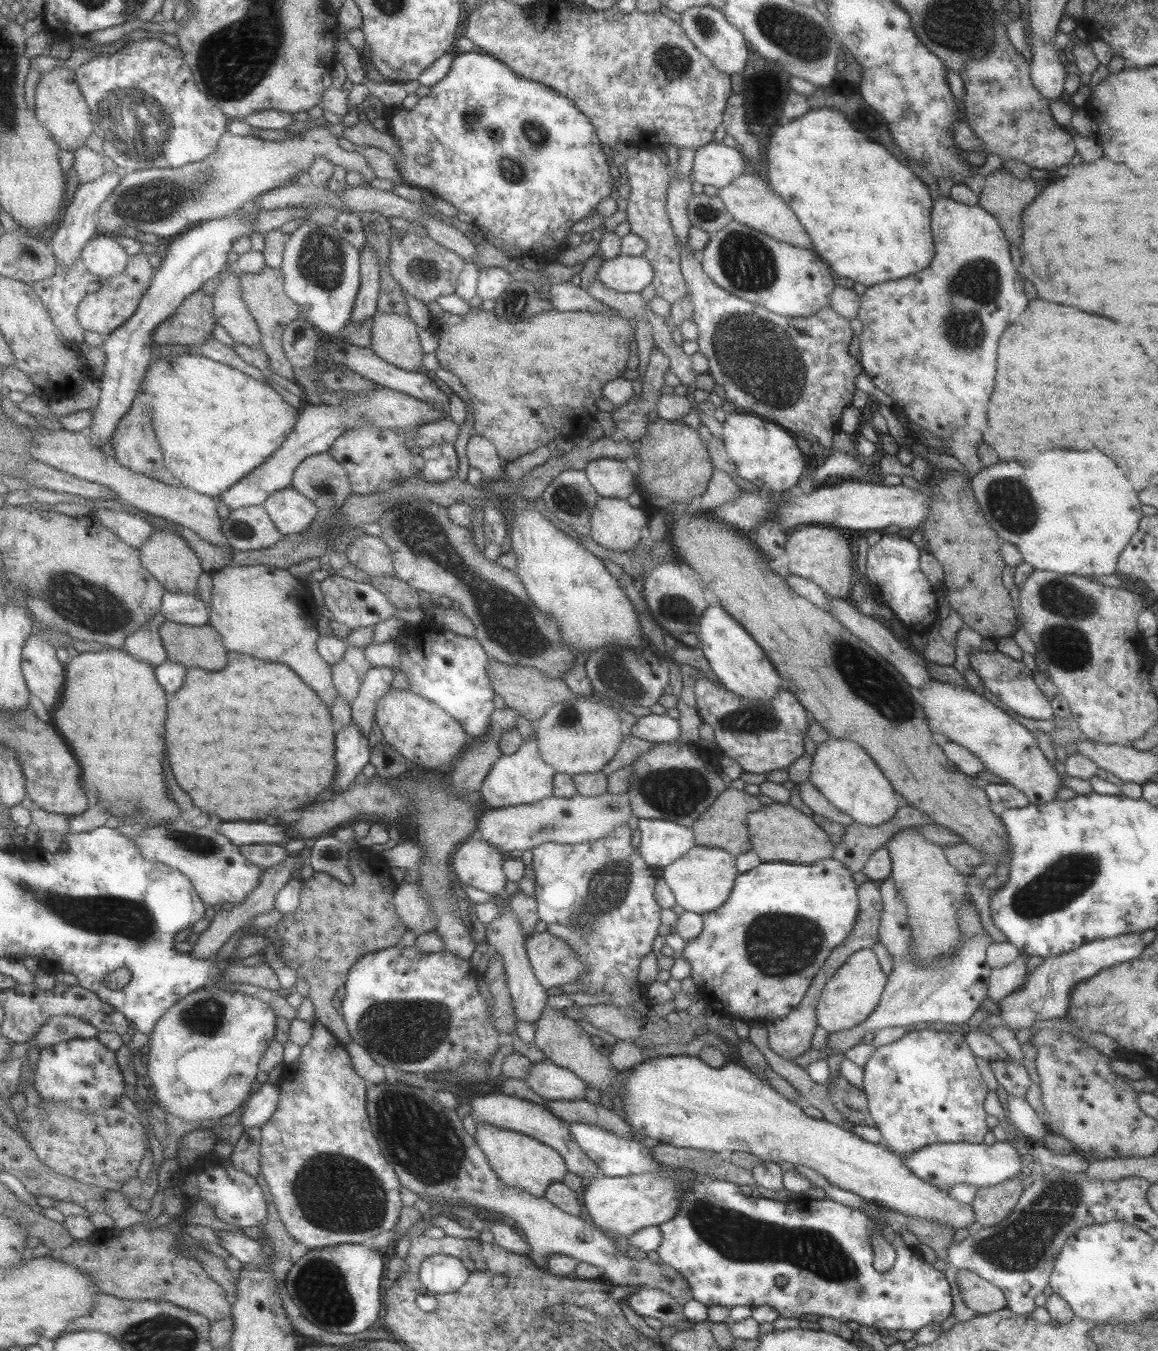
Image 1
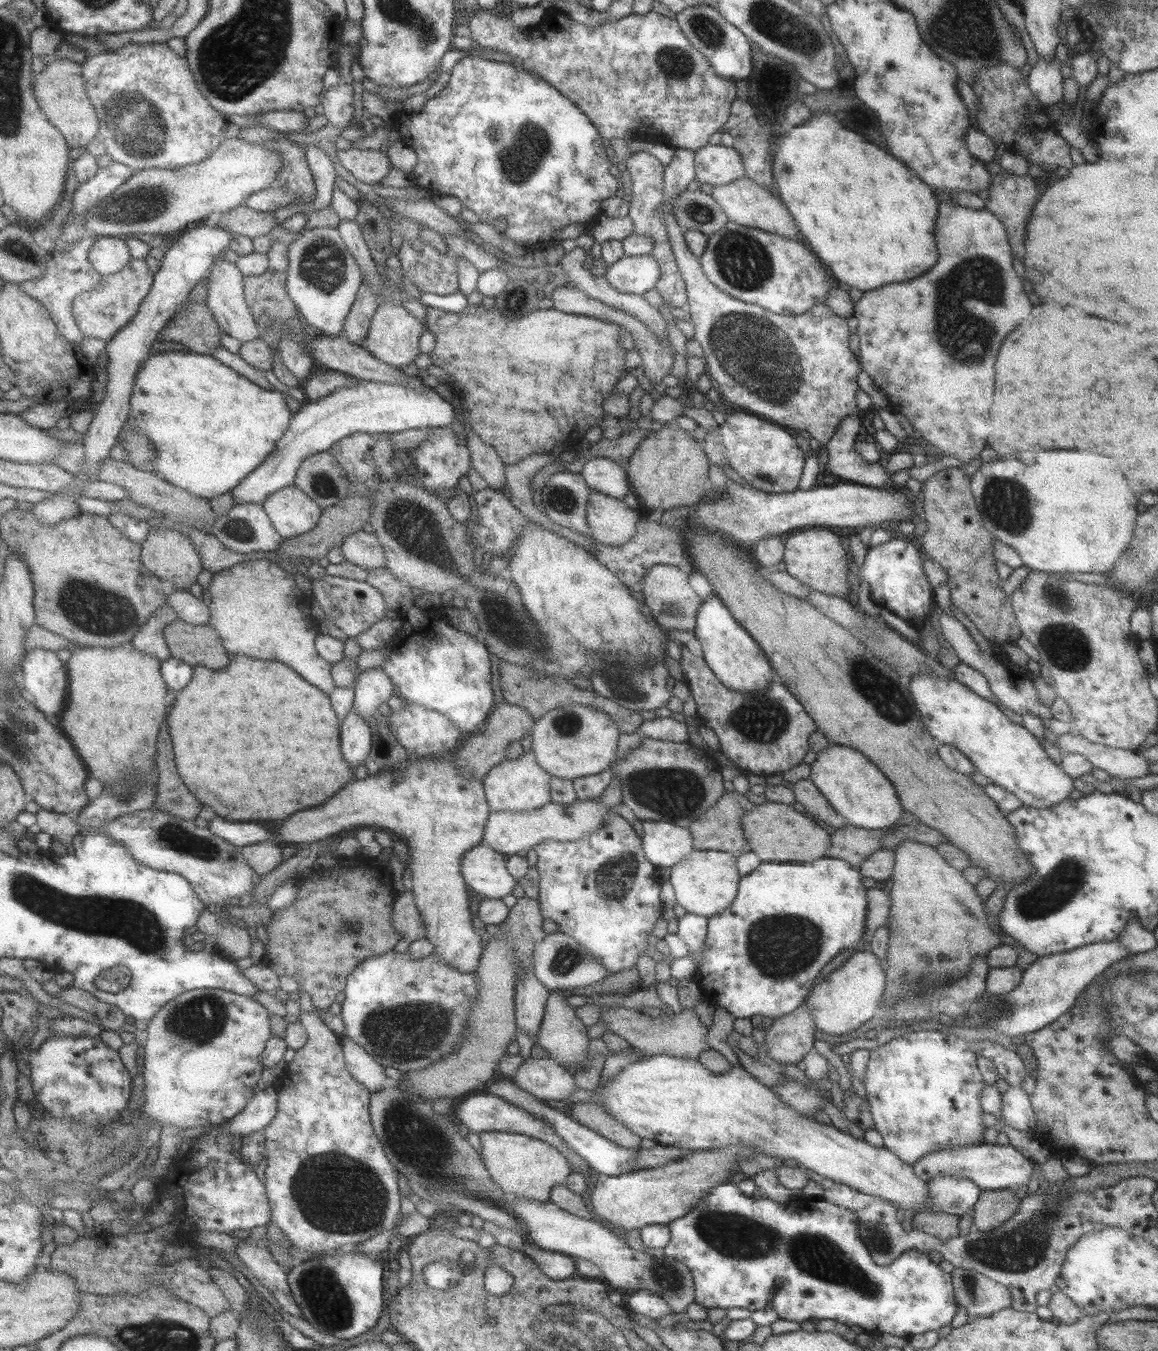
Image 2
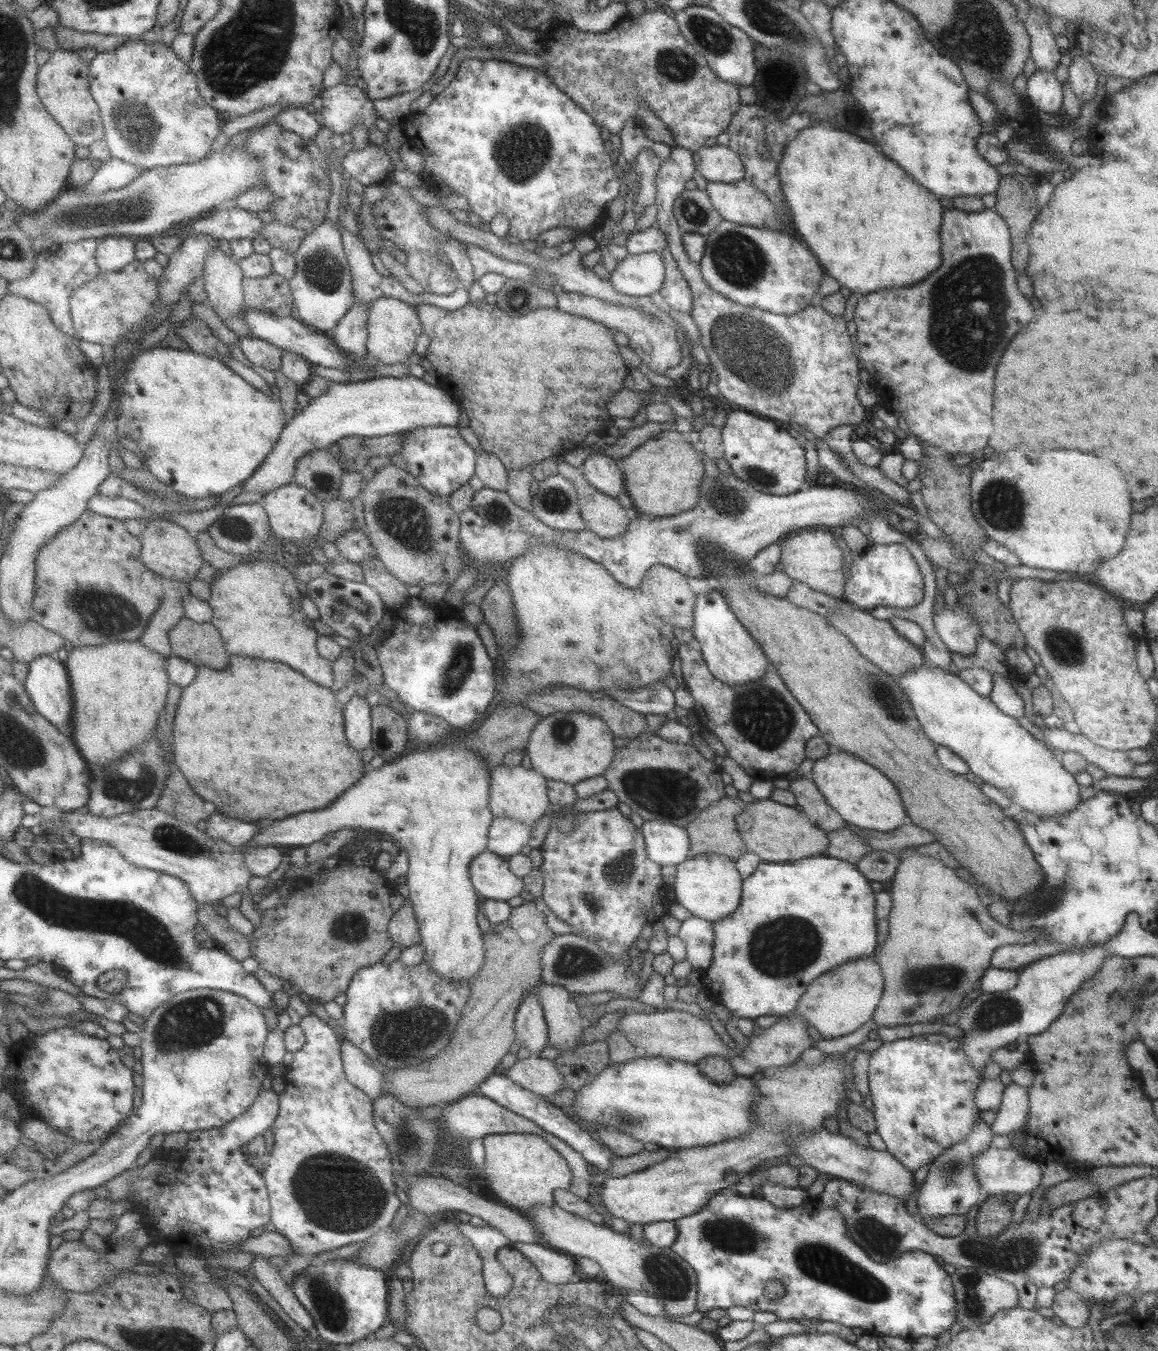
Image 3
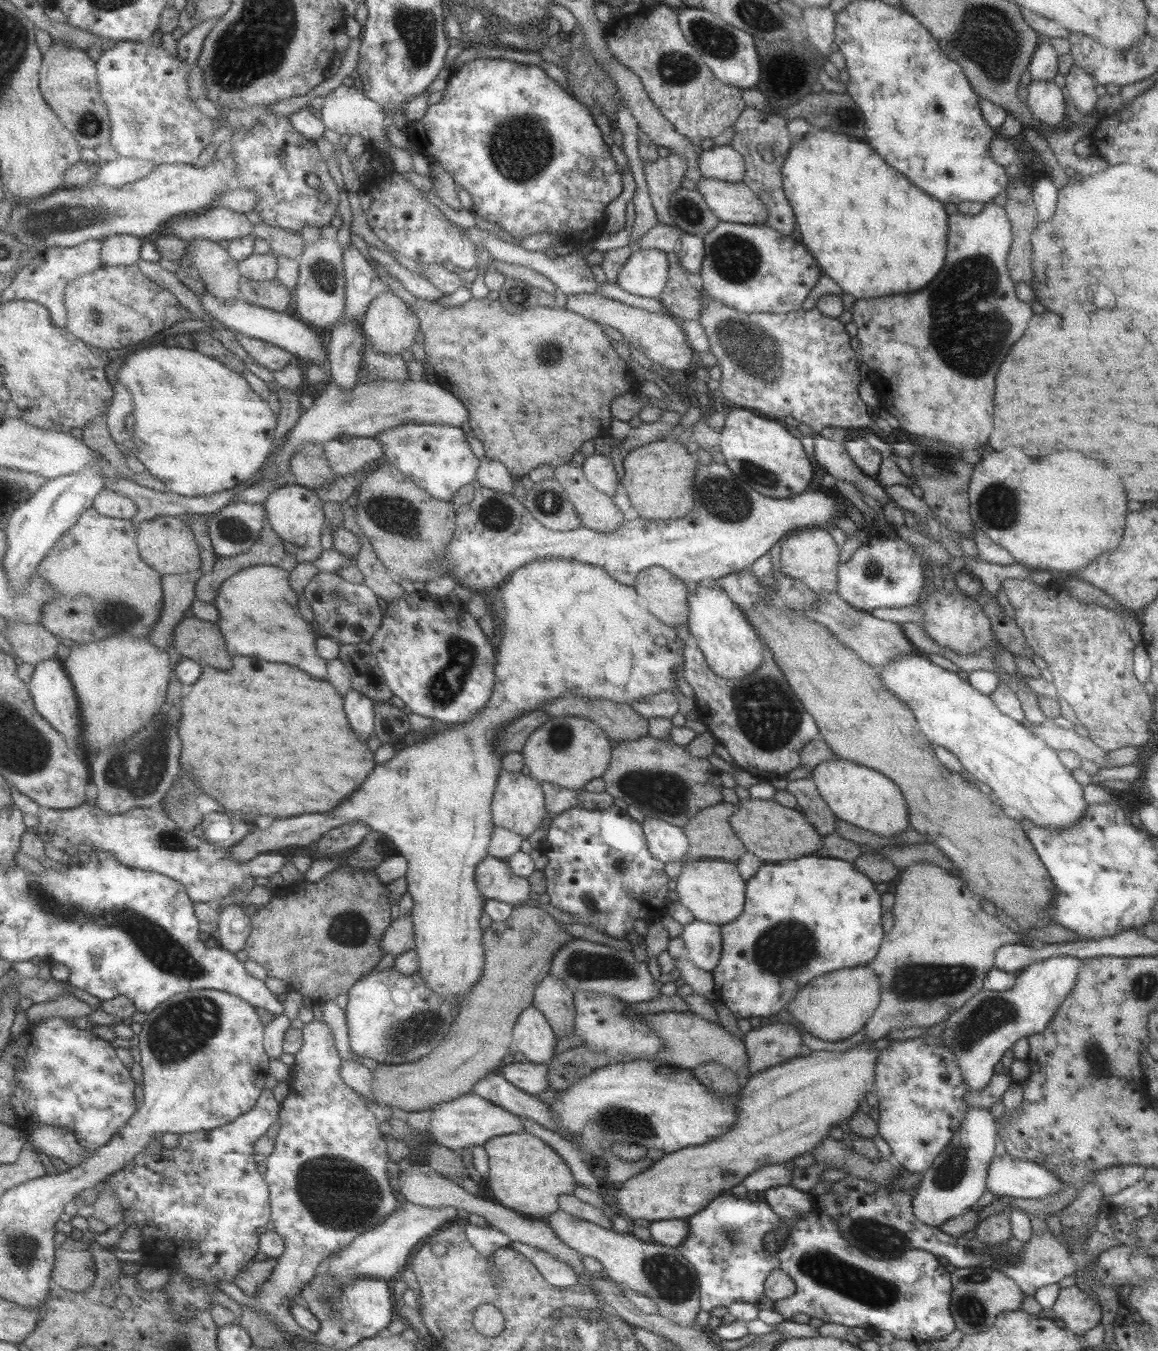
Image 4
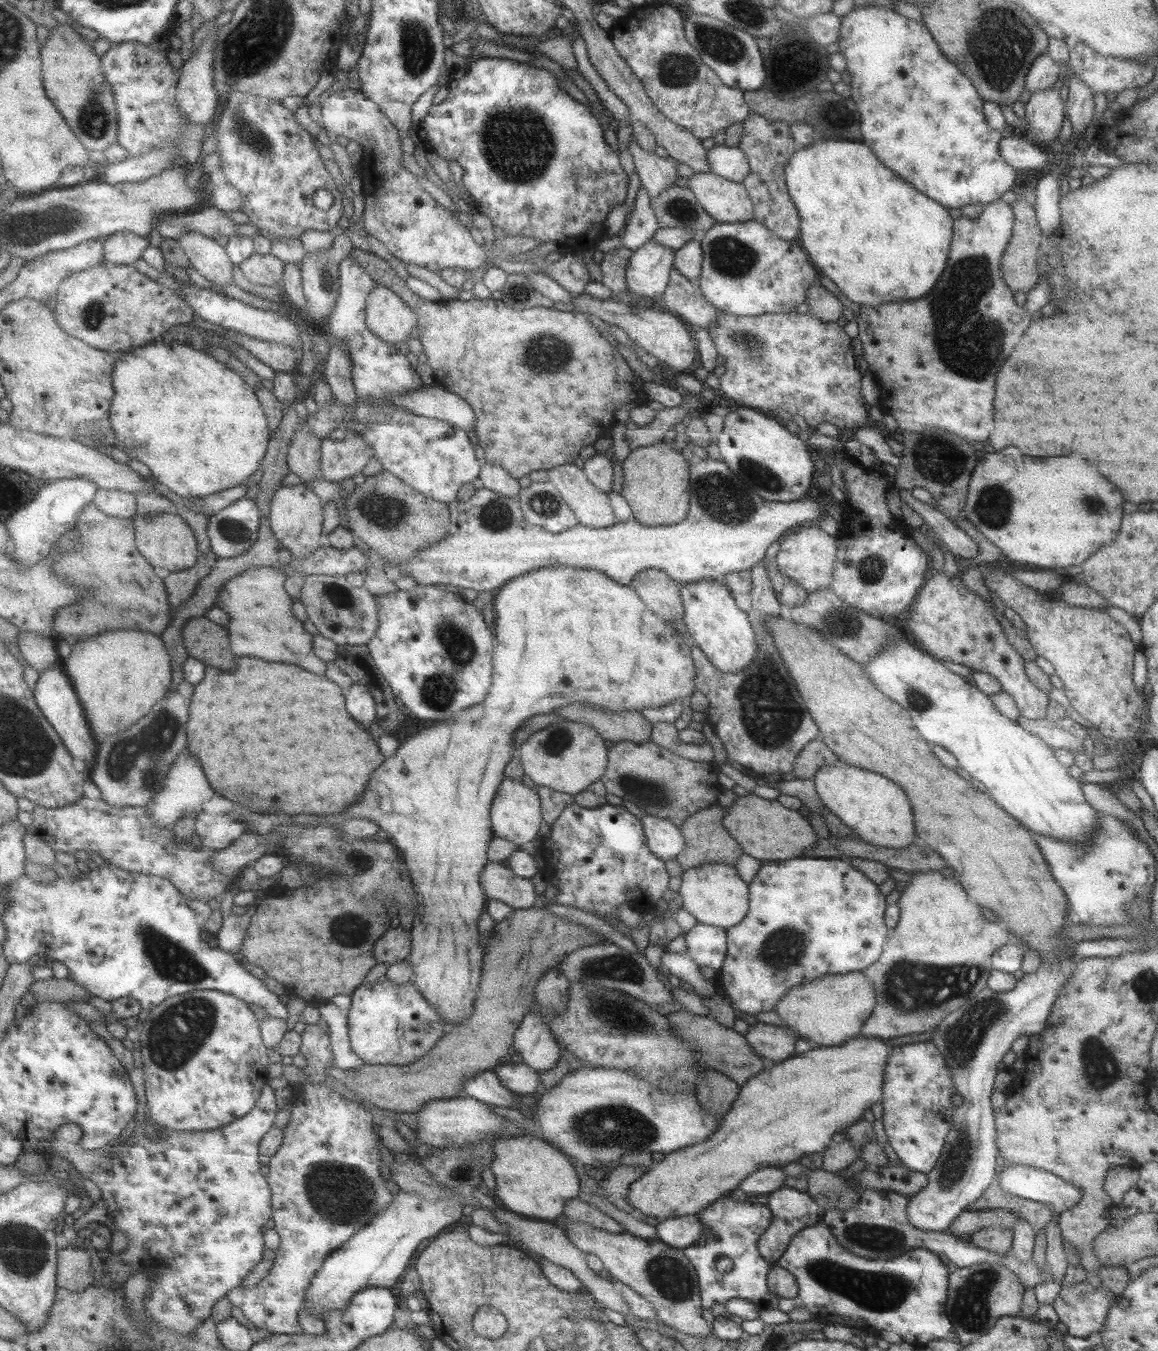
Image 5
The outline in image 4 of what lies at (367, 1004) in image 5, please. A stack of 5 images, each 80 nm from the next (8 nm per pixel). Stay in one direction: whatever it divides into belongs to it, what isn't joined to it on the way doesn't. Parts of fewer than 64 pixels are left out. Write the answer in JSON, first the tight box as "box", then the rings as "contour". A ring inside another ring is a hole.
{"box":[346,966,461,1065],"contour":[[[395,966],[382,971],[373,969],[369,974],[362,976],[351,988],[348,998],[346,1015],[352,1050],[361,1057],[372,1058],[383,1065],[413,1063],[435,1052],[450,1034],[450,1028],[461,1009],[459,999],[442,999],[442,996],[427,984],[419,971],[407,975],[398,971]]]}

